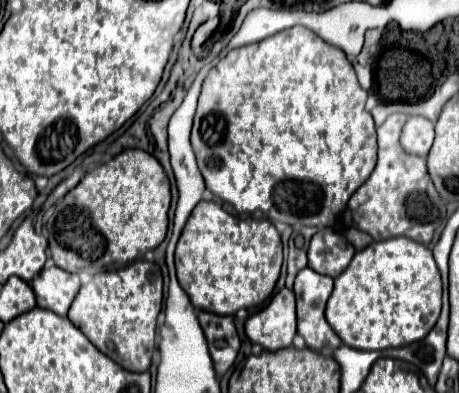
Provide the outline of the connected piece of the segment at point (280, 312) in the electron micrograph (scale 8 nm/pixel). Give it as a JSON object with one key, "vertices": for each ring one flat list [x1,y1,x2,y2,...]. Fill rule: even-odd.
{"vertices":[[282,288,268,306,256,312,246,322,246,336,250,342,266,350,280,350,292,346,296,334,296,300,294,292]]}

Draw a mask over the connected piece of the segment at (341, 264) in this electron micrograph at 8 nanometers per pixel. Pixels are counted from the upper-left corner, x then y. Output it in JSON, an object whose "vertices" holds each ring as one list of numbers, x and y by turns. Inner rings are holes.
{"vertices":[[320,228,310,240,308,266,318,274,336,278,344,272,354,254,354,246,344,236,332,228]]}

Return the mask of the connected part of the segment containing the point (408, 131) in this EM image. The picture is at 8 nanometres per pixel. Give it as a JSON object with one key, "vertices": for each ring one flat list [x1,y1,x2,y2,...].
{"vertices":[[410,116,404,130,402,130,402,146,408,154,428,156,428,150,434,140,434,124,422,116]]}

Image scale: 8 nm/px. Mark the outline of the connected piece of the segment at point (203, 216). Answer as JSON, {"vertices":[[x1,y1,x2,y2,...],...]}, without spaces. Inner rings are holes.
{"vertices":[[202,200,190,214,182,236,176,246,176,274,190,302,204,312,214,312,222,316,232,316,240,308,252,308,266,302,280,276,282,266,282,242,278,230,267,219,256,220,252,216,234,218,218,202]]}

